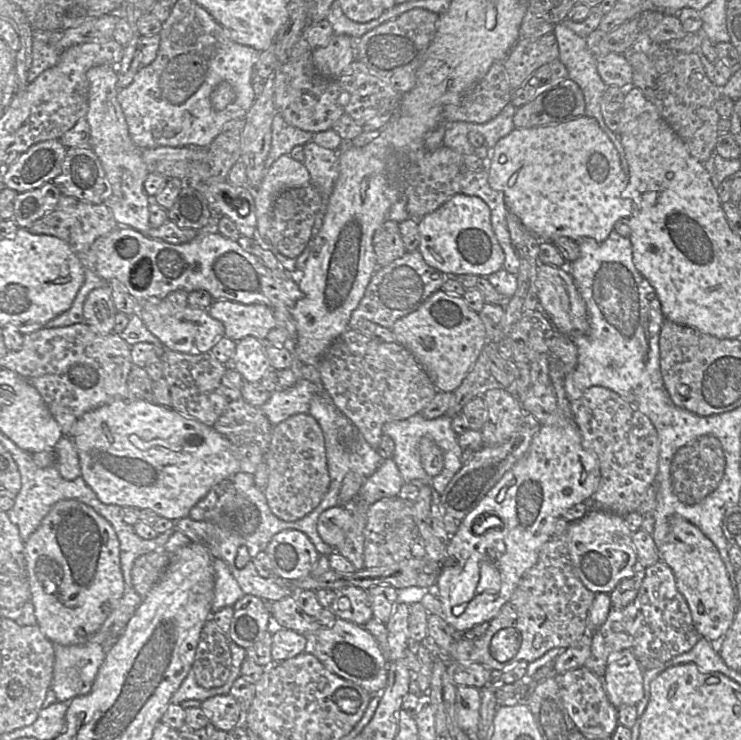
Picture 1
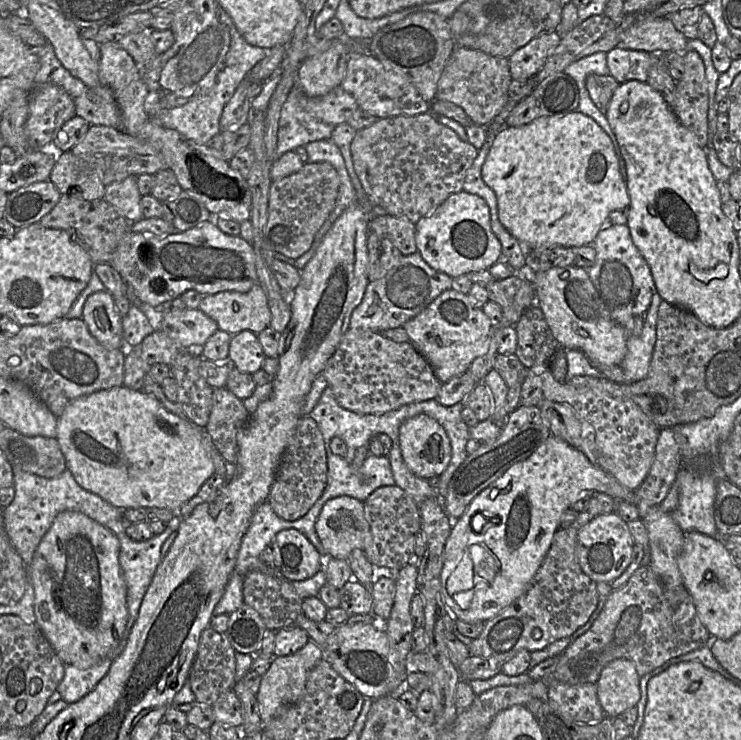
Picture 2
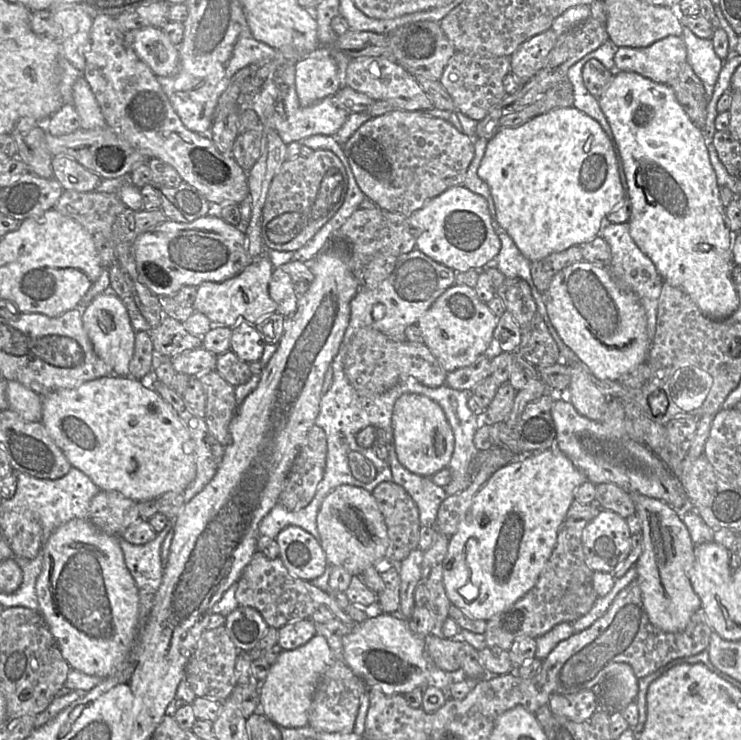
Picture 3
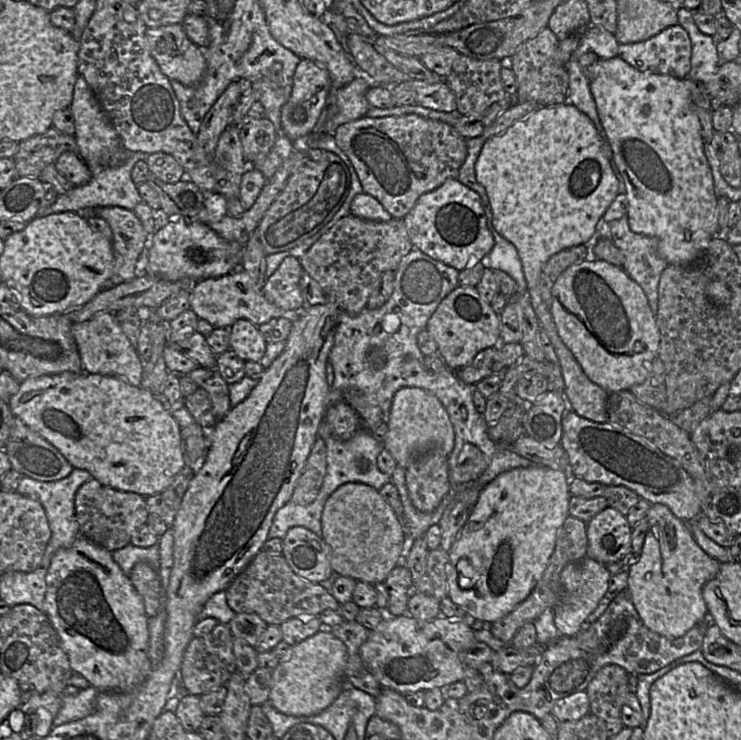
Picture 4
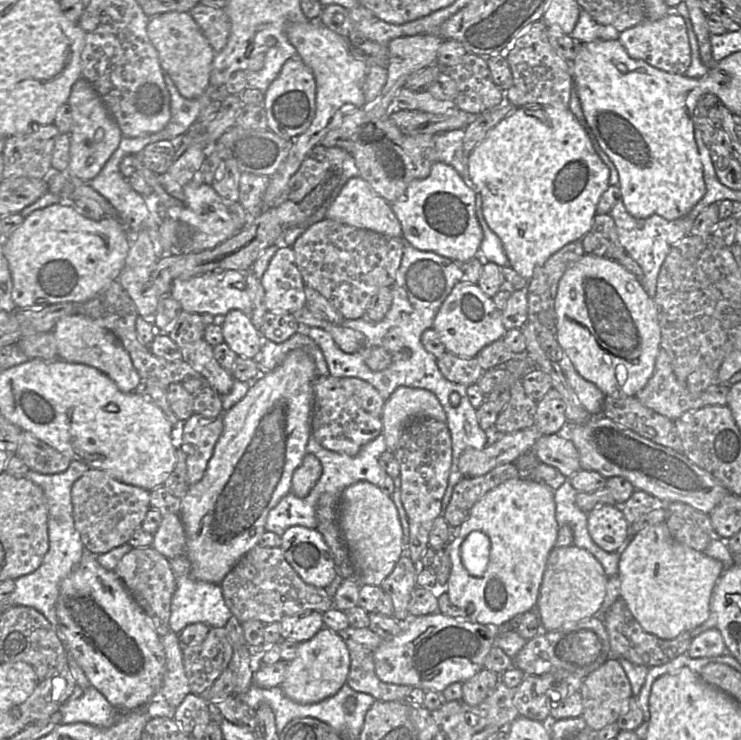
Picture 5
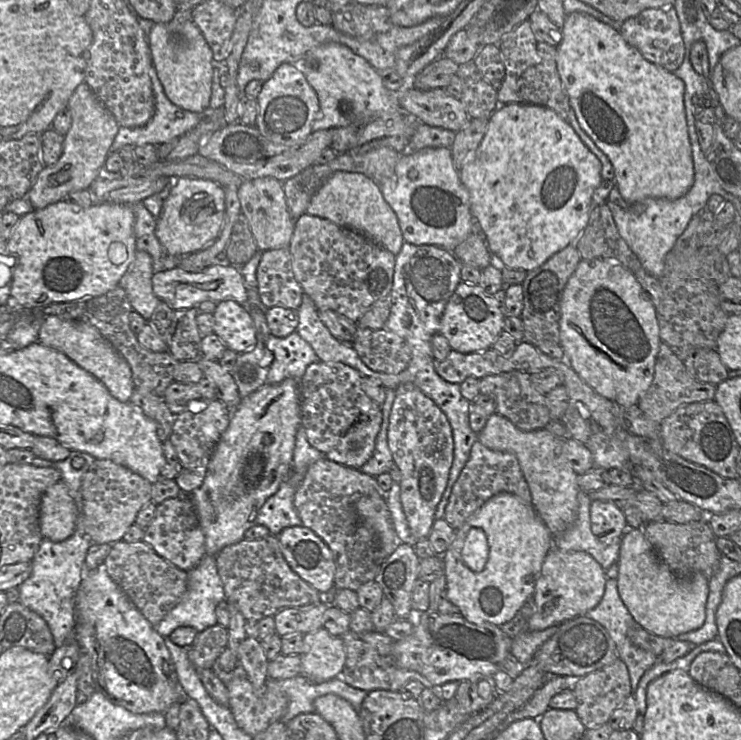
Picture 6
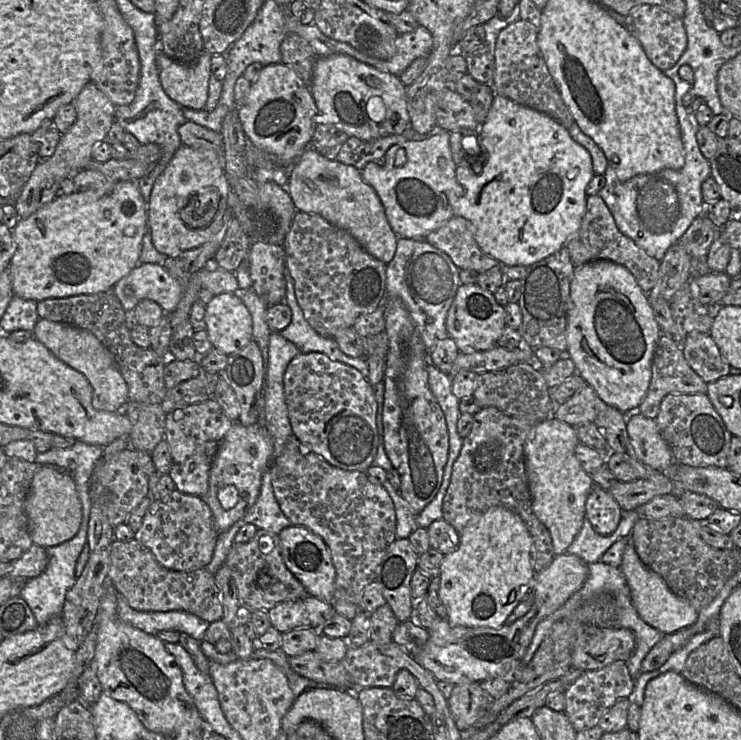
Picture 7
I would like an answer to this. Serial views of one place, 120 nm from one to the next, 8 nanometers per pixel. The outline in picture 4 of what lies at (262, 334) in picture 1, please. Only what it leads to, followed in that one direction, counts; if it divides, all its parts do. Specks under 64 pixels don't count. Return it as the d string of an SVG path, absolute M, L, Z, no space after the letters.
M238 269L218 278L207 278L195 282L190 288L190 309L199 319L207 320L214 328L229 328L239 319L247 319L257 327L272 318L285 318L291 323L300 317L300 310L283 310L270 303L257 287L255 281L244 270Z

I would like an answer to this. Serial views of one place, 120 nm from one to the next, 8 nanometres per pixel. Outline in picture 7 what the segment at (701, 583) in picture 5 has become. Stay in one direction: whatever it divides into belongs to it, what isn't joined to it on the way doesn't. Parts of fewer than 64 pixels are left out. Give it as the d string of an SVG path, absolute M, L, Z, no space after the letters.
M631 541L625 546L620 569L629 587L633 606L640 618L648 625L665 635L675 633L696 623L699 612L686 600L675 595L659 574L643 564Z

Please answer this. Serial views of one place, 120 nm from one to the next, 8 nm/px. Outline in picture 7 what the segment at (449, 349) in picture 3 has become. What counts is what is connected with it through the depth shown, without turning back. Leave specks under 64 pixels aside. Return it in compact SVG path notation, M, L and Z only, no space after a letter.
M477 283L461 284L448 310L446 329L460 352L470 353L488 350L495 345L506 326L504 307L497 303L494 295Z

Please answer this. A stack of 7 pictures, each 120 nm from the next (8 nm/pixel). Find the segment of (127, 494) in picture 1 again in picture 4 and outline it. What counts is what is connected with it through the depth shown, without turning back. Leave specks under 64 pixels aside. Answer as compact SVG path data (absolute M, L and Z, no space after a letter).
M63 372L27 378L8 403L12 413L54 445L74 468L87 470L101 484L143 497L161 494L187 460L178 422L153 394L109 375Z

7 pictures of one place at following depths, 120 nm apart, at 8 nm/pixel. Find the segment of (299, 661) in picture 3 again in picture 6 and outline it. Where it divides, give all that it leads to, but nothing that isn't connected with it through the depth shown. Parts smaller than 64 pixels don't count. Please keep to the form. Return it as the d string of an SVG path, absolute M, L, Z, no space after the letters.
M324 627L304 634L304 651L301 658L301 675L314 683L341 676L346 654L339 636L331 635Z

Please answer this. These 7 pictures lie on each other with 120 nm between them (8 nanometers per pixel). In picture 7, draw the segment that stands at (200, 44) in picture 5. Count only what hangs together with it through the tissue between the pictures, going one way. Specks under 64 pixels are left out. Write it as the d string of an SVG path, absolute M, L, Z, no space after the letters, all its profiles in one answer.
M203 50L192 65L182 65L157 51L156 65L164 92L182 107L203 110L209 93L212 55Z

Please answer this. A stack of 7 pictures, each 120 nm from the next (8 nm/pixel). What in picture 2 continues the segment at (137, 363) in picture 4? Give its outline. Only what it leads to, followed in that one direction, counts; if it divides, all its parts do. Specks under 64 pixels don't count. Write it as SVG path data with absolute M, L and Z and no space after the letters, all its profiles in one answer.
M107 290L92 293L83 307L82 319L92 336L109 349L122 349L122 317L115 306L115 299Z

